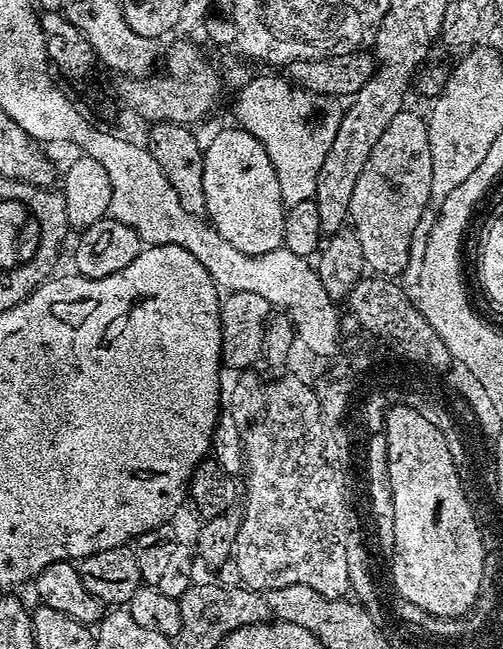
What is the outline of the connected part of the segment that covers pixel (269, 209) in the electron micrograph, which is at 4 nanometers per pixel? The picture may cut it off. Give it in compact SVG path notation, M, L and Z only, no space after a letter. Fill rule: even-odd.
M231 126L224 128L204 148L204 165L202 166L202 190L206 190L206 219L234 250L240 250L247 256L270 254L270 250L278 250L284 242L284 214L286 205L282 198L282 190L278 190L278 174L274 174L274 166L270 162L270 154L245 128Z

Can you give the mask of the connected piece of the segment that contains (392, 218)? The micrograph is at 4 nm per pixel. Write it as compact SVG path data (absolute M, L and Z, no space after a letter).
M411 110L399 112L390 121L390 126L382 130L382 138L378 138L374 150L370 150L370 159L354 185L354 195L350 197L348 215L351 223L356 223L354 231L358 242L362 242L365 265L375 275L396 278L399 272L407 270L412 235L432 200L431 177L428 121Z

